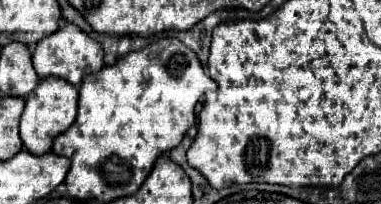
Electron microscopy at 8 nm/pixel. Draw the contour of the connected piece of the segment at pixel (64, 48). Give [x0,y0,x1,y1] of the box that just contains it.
[32,22,104,86]

